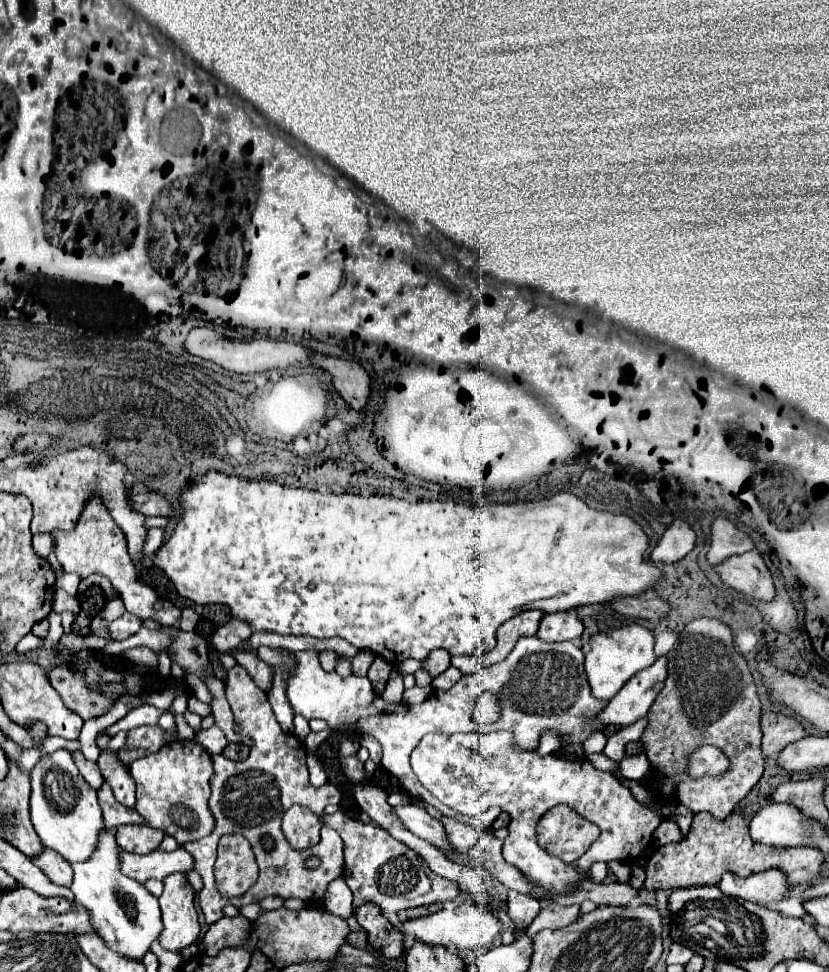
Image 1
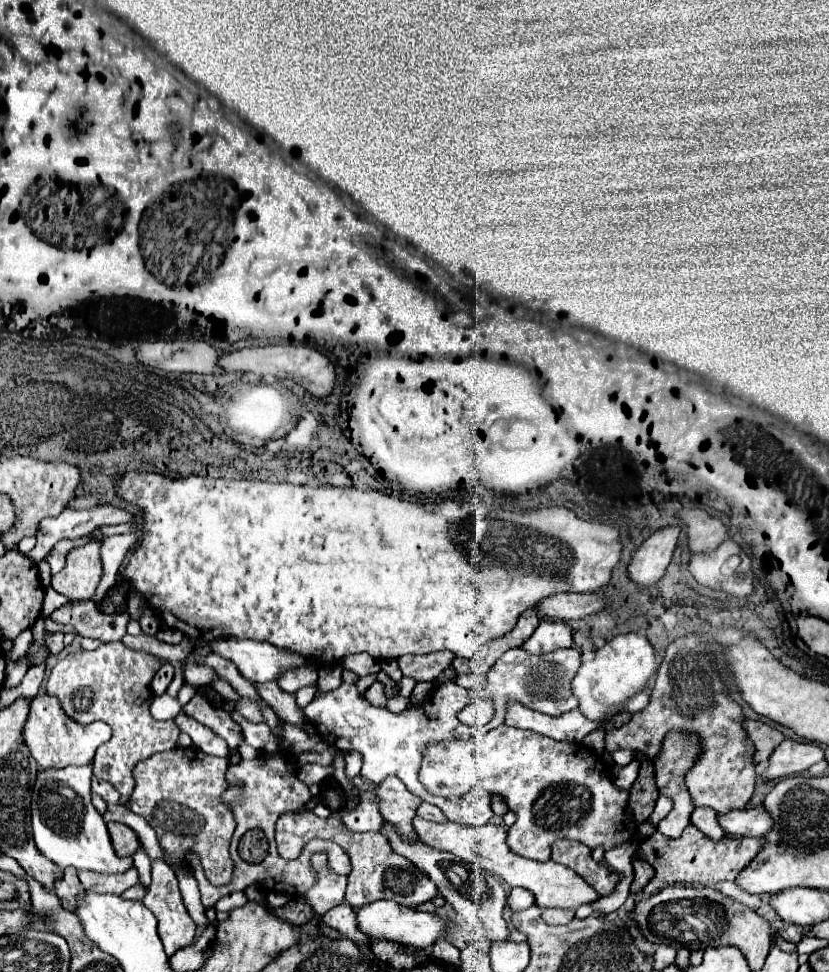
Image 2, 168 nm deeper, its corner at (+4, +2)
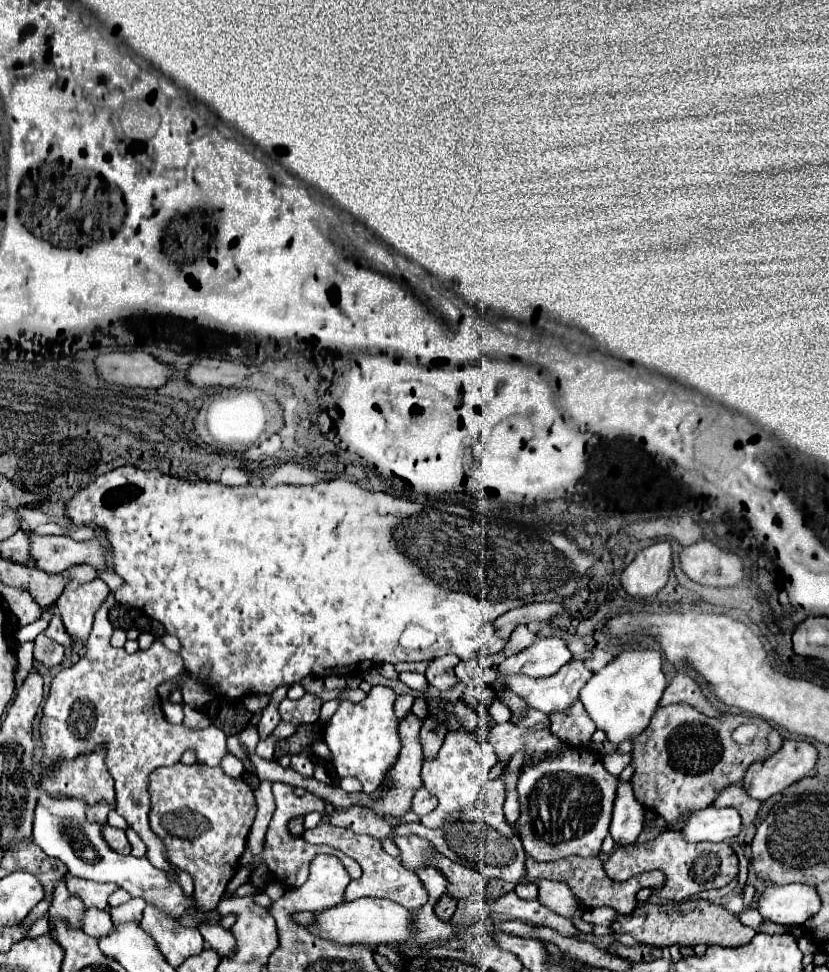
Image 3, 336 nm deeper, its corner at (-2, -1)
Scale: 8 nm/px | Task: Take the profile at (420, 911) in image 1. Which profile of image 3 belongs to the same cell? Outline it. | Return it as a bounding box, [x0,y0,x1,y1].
[434,896,456,922]

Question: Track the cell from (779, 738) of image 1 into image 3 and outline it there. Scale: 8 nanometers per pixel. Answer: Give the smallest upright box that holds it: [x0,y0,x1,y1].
[630,704,780,830]

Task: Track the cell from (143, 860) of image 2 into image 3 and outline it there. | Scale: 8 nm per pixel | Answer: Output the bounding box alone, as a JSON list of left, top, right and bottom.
[110,898,146,922]

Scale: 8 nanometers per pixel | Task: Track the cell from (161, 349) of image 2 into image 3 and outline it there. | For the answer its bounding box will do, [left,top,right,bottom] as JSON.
[94,350,178,388]

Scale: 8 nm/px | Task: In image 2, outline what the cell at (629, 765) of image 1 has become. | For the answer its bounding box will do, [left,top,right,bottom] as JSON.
[612,761,640,791]

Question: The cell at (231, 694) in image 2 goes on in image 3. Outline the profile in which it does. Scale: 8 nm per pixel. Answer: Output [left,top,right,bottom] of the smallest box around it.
[240,724,260,752]

